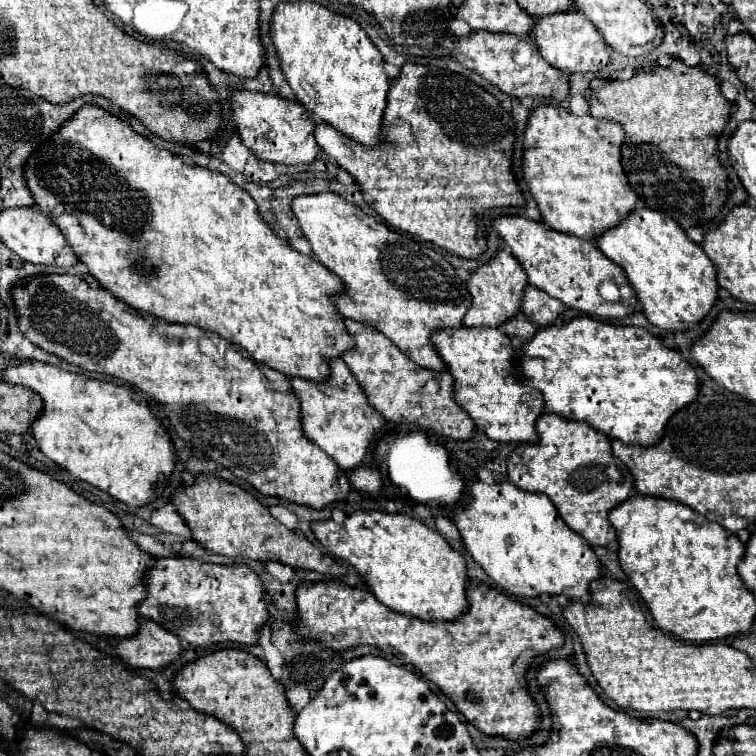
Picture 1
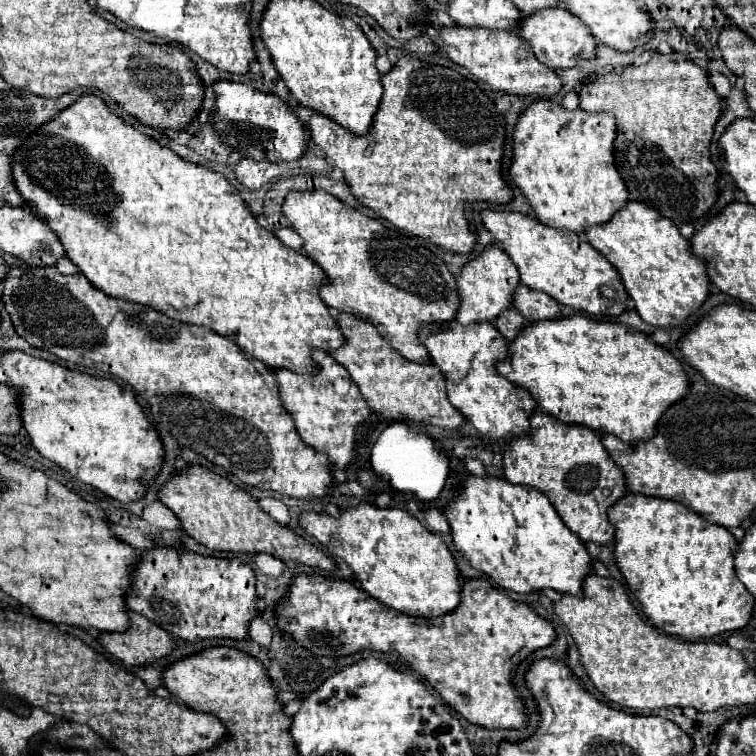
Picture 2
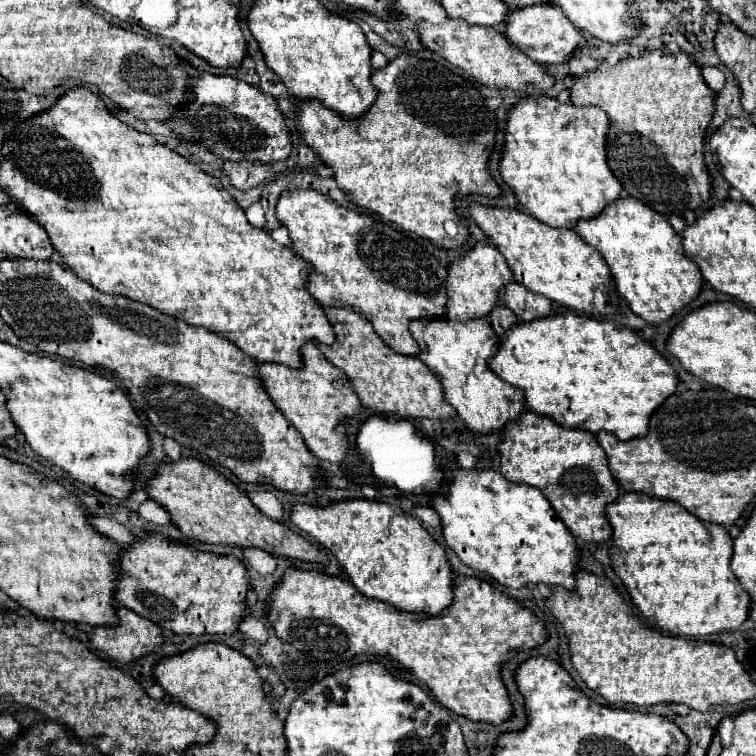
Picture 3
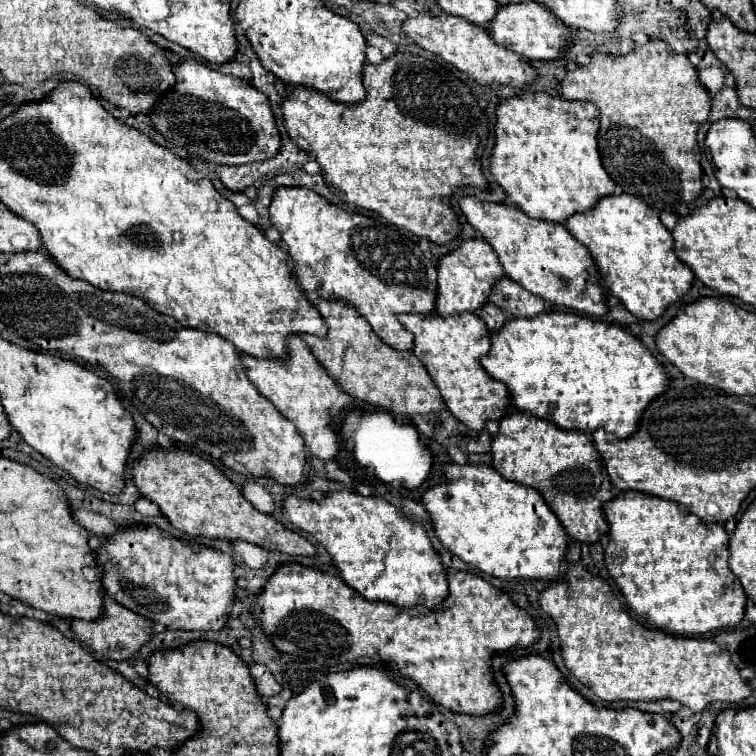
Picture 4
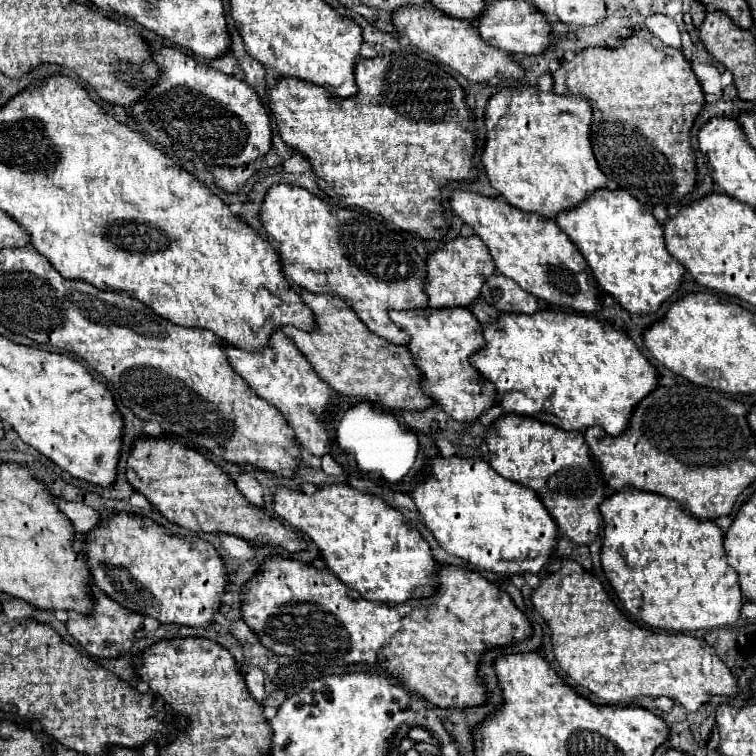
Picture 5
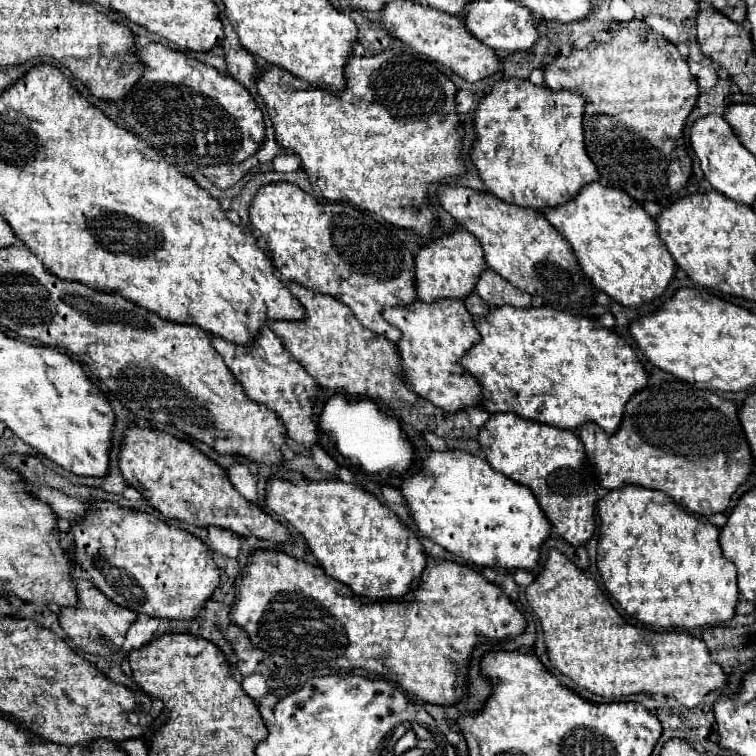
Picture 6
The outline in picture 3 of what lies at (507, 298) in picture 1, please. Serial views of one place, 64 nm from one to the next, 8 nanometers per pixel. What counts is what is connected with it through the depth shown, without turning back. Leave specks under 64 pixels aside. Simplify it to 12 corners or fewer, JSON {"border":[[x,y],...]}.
{"border":[[490,242],[448,266],[446,318],[486,316],[512,280]]}

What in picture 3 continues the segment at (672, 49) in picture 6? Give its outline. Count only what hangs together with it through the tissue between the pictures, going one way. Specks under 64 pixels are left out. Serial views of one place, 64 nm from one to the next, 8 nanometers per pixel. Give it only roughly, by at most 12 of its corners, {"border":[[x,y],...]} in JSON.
{"border":[[644,50],[572,76],[608,118],[628,196],[682,216],[710,196],[714,92],[696,62]]}

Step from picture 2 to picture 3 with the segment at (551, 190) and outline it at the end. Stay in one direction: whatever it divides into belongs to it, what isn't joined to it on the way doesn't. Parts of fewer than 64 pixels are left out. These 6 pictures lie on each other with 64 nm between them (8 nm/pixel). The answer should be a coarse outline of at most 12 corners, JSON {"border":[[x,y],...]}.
{"border":[[528,96],[498,172],[528,214],[572,228],[618,200],[608,116]]}

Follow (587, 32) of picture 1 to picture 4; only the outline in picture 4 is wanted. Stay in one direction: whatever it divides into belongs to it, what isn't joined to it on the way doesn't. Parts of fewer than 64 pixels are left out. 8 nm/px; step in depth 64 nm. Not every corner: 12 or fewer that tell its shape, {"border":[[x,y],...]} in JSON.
{"border":[[538,2],[498,6],[486,30],[534,62],[564,56],[570,32]]}

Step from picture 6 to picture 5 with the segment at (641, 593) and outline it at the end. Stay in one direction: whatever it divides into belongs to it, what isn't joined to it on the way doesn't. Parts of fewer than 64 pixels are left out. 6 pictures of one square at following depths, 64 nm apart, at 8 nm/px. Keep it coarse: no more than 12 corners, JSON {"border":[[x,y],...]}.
{"border":[[636,488],[600,504],[602,570],[640,624],[734,624],[724,534]]}

